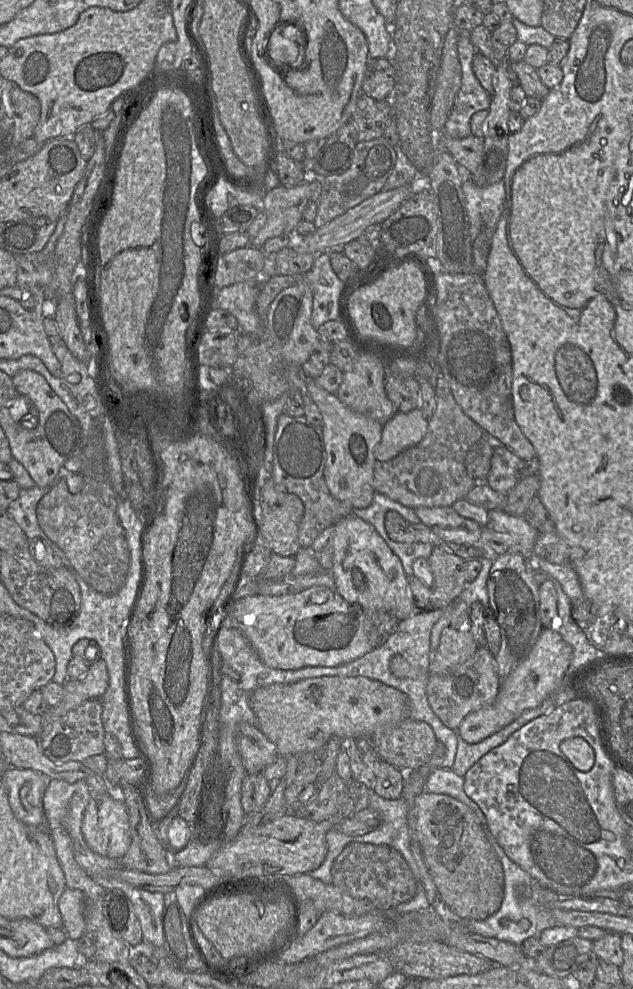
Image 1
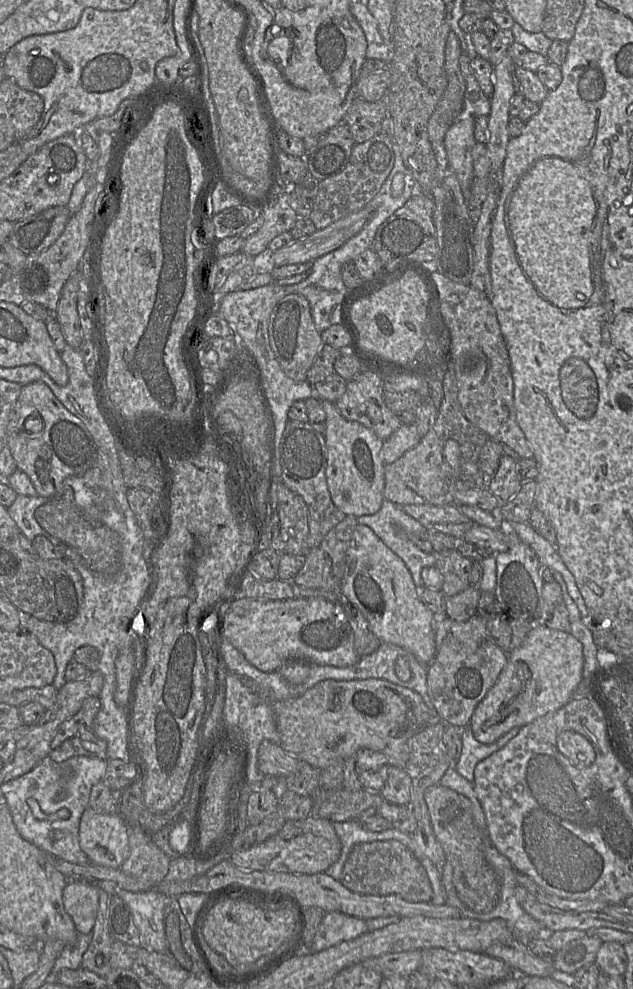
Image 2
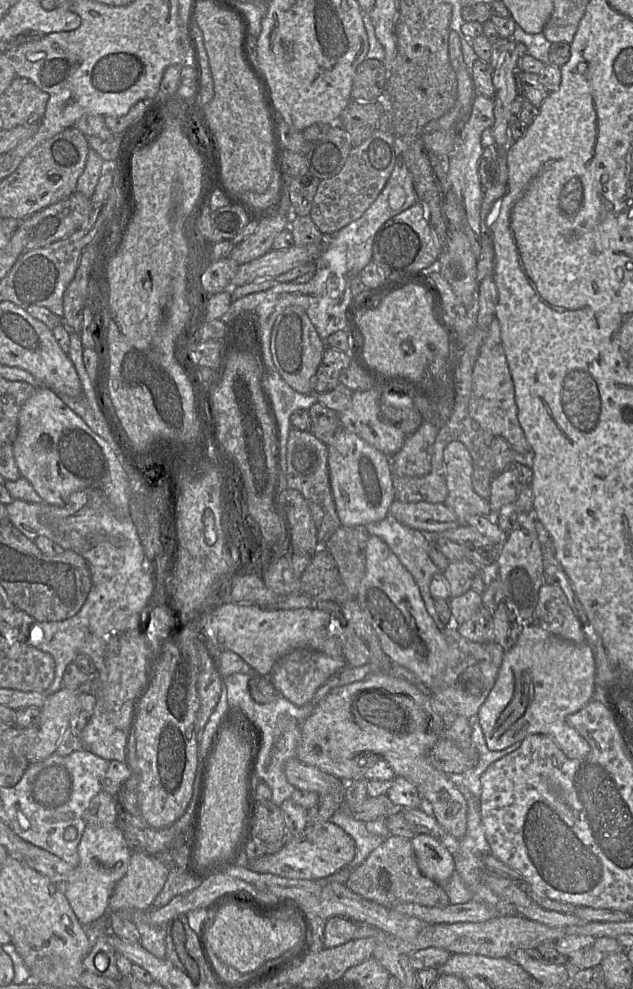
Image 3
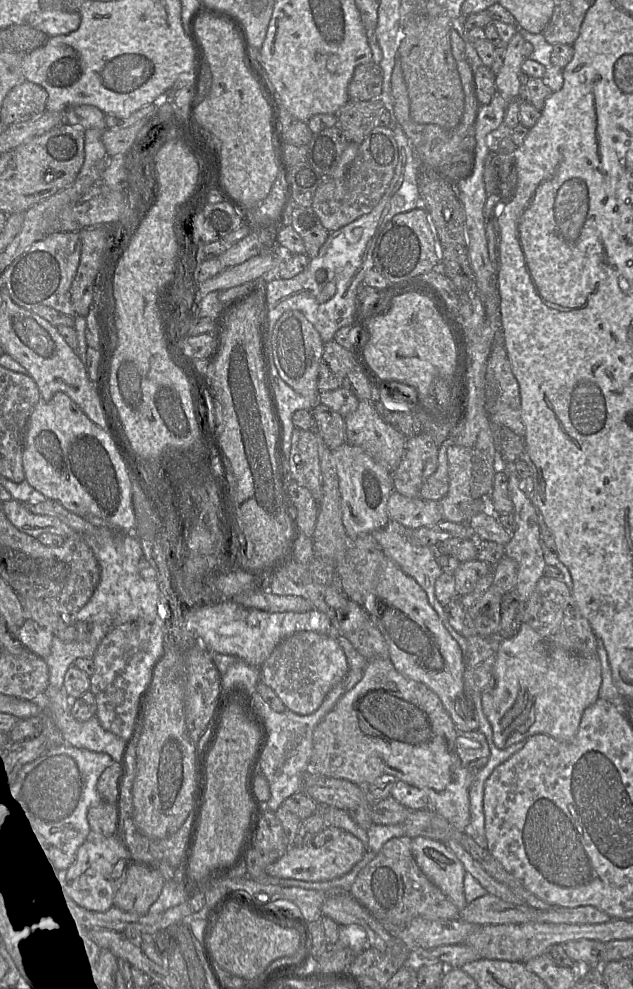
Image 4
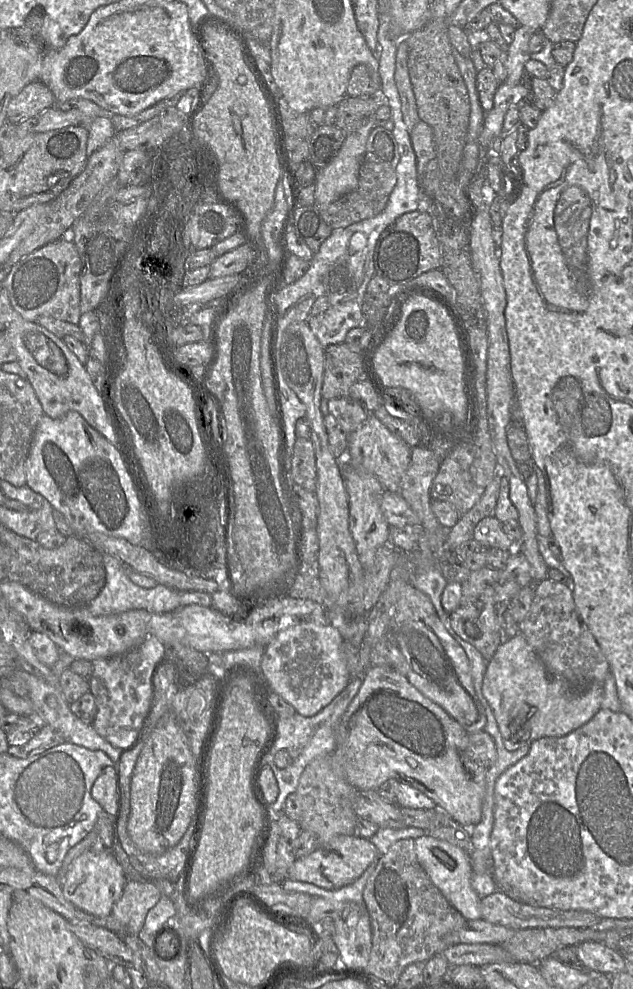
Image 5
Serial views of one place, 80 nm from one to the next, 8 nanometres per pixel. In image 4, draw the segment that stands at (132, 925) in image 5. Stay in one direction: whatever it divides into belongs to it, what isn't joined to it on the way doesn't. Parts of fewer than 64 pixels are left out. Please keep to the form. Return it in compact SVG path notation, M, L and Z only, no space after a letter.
M131 862L126 878L114 896L113 907L145 915L158 899L164 883L156 868Z

